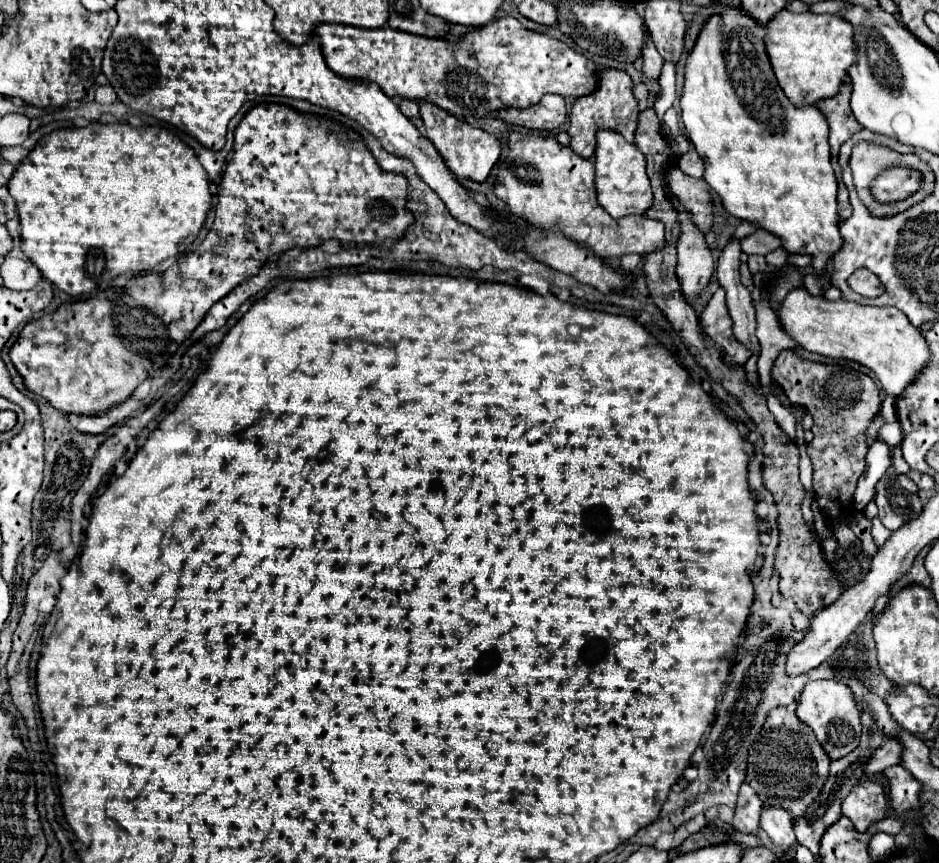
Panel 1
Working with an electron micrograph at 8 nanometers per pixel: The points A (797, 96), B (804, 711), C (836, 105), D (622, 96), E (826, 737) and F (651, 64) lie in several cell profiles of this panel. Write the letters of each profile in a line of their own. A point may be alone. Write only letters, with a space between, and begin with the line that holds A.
A
B E
C
D
F

